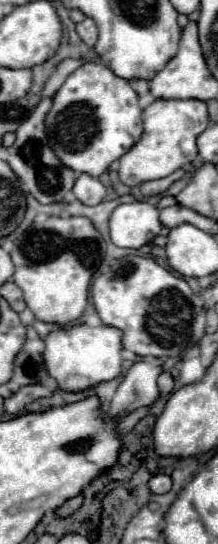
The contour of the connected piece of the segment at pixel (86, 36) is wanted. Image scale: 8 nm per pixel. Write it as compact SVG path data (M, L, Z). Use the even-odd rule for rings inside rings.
M85 18L83 22L77 24L77 34L81 36L81 40L85 44L95 46L95 42L97 42L97 26L95 26L95 22L91 18Z

